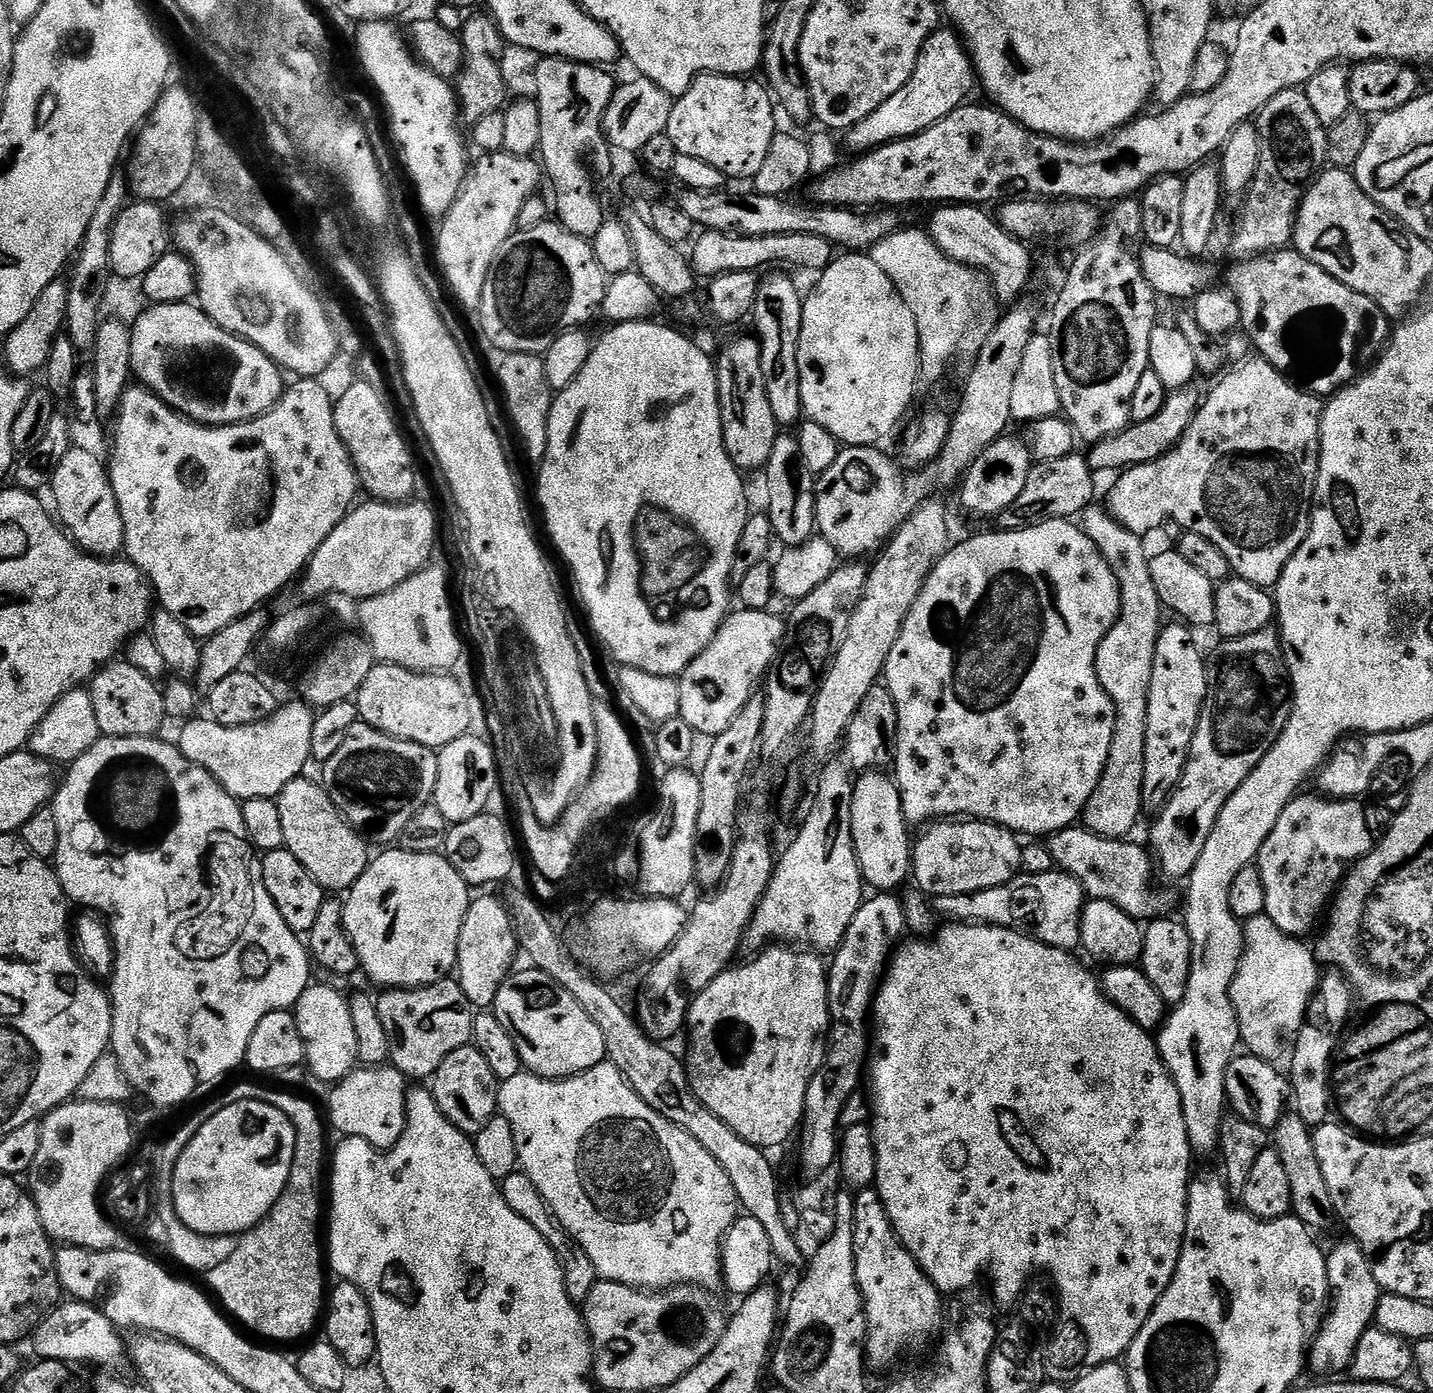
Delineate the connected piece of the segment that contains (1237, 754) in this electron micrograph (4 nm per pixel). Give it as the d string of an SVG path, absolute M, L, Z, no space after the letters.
M1271 627L1242 638L1224 640L1221 645L1216 652L1216 661L1208 664L1208 693L1184 773L1171 798L1153 819L1156 821L1152 824L1150 855L1159 875L1161 872L1168 880L1183 881L1191 876L1198 858L1202 858L1202 850L1206 850L1206 838L1210 838L1210 830L1214 830L1214 822L1218 822L1222 806L1230 802L1234 790L1238 790L1238 786L1242 786L1242 782L1246 782L1246 778L1256 769L1258 762L1266 758L1270 746L1274 746L1292 713L1288 667L1284 664L1279 635Z

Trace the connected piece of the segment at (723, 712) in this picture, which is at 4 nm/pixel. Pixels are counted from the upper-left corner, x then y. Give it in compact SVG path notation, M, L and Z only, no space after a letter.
M772 610L733 611L725 618L724 625L714 634L710 646L706 646L706 650L702 650L702 654L698 654L694 662L690 662L688 669L680 673L678 679L682 692L682 706L679 719L685 720L692 731L701 737L713 738L722 734L734 722L734 718L737 718L739 711L746 706L747 700L761 687L762 681L769 675L768 667L776 660L776 651L782 648L785 640L785 621L781 617L779 620Z

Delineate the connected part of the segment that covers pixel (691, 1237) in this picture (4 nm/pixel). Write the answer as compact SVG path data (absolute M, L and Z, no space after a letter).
M605 1062L586 1070L577 1076L569 1076L566 1080L547 1080L541 1076L535 1076L533 1072L520 1070L517 1076L506 1079L500 1086L500 1106L499 1115L510 1122L510 1130L514 1130L514 1146L518 1146L519 1167L538 1186L538 1194L546 1198L550 1210L556 1216L560 1225L571 1234L576 1245L582 1250L586 1250L586 1255L590 1262L594 1262L596 1275L599 1279L609 1280L625 1284L631 1288L641 1290L663 1290L675 1288L677 1284L694 1284L698 1288L716 1290L722 1284L721 1277L721 1248L724 1245L725 1236L731 1230L731 1226L738 1217L738 1201L734 1186L730 1186L730 1178L718 1162L686 1130L674 1126L662 1114L658 1114L638 1094L624 1079L624 1075L611 1062Z

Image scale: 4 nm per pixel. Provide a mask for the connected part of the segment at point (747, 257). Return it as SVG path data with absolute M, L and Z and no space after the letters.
M727 232L699 233L700 241L696 249L690 252L690 263L697 277L711 278L723 272L754 272L767 264L793 264L796 268L809 268L813 274L819 274L828 267L830 256L824 253L825 245L817 241L814 234L790 234L789 236L734 236Z

